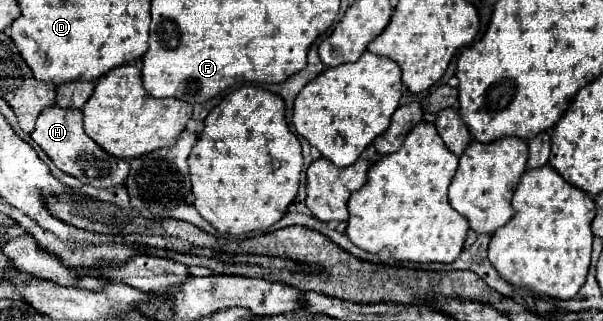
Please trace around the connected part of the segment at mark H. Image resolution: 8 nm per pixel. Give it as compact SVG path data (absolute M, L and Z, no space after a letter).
M50 106L48 110L44 110L44 114L38 116L36 128L30 136L44 150L44 154L56 164L56 168L78 178L82 184L90 184L94 188L112 188L120 186L130 172L130 164L126 160L110 156L92 138L86 136L82 128L80 110L64 110L60 106Z

